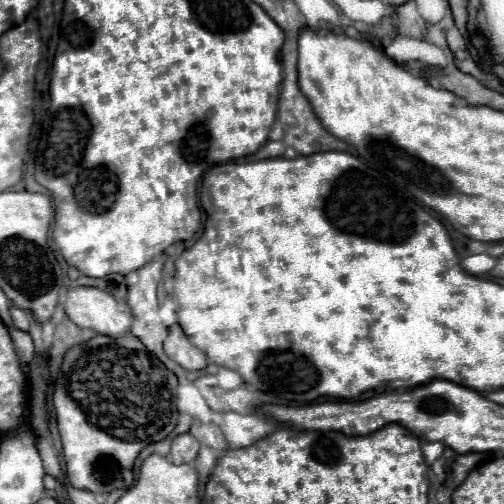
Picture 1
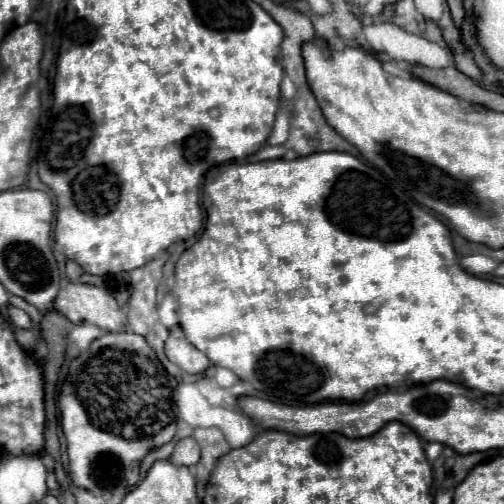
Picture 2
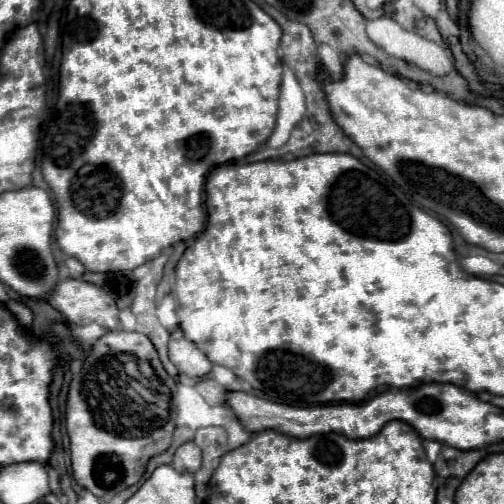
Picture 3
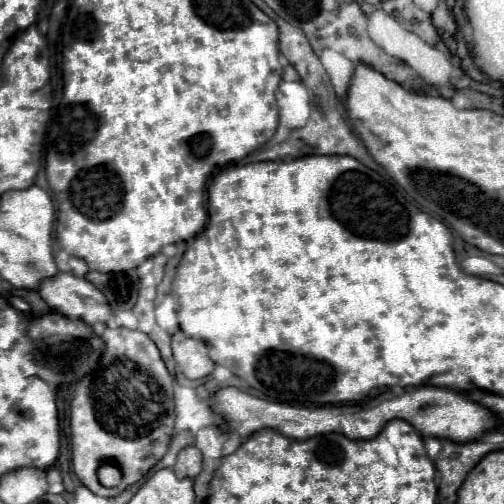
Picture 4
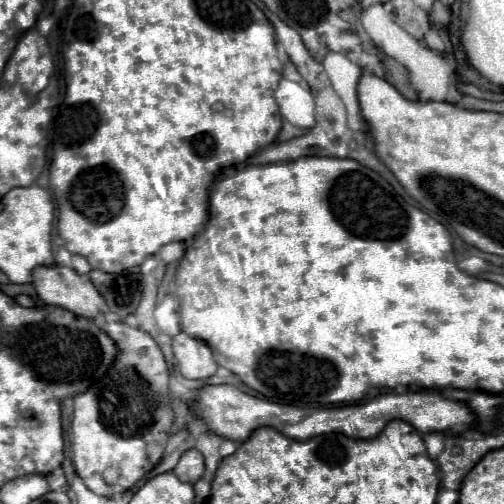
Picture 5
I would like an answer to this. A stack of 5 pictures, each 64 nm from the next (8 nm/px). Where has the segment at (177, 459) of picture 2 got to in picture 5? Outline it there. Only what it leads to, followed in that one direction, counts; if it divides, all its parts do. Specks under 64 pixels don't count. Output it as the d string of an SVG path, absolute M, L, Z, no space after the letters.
M198 450L184 452L182 458L180 458L180 462L178 462L178 466L174 468L174 474L180 480L184 480L184 482L194 484L204 474L204 456Z

